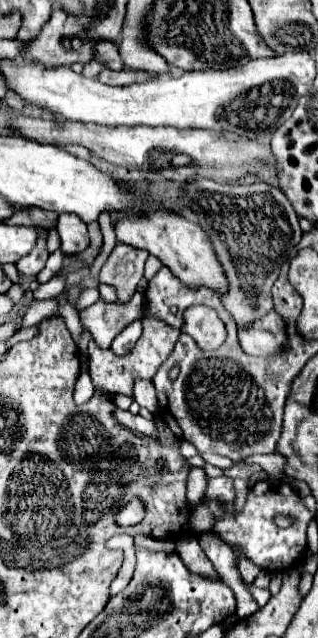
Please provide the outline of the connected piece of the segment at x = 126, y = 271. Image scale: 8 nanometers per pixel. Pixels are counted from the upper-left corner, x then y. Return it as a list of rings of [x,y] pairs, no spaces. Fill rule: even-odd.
[[[117,243],[111,257],[101,269],[101,283],[109,283],[117,289],[119,301],[127,301],[143,277],[143,265],[149,253],[125,243]]]

